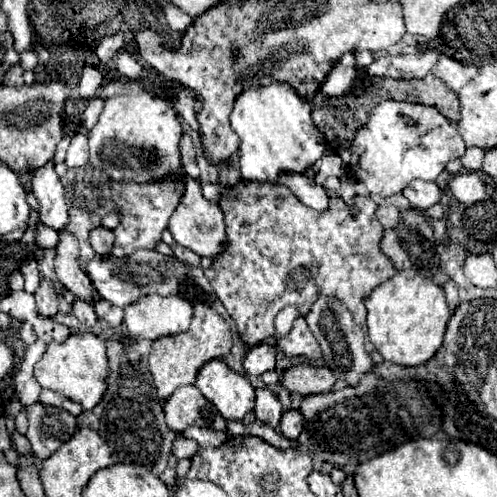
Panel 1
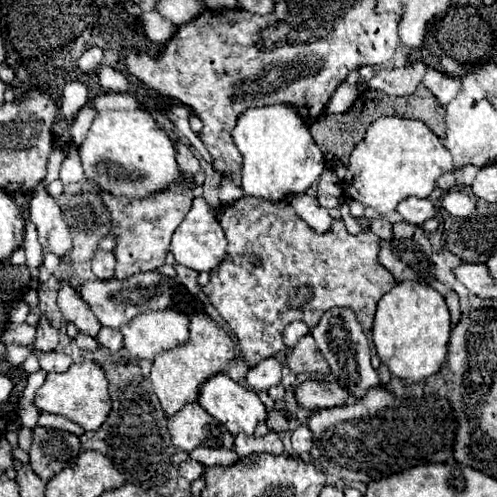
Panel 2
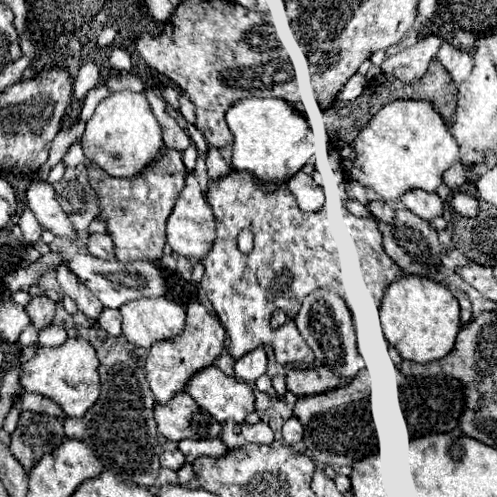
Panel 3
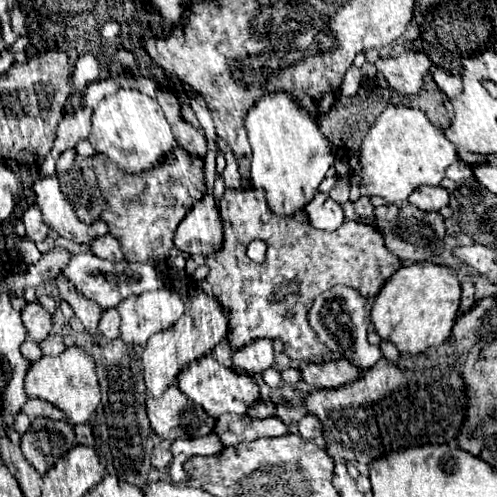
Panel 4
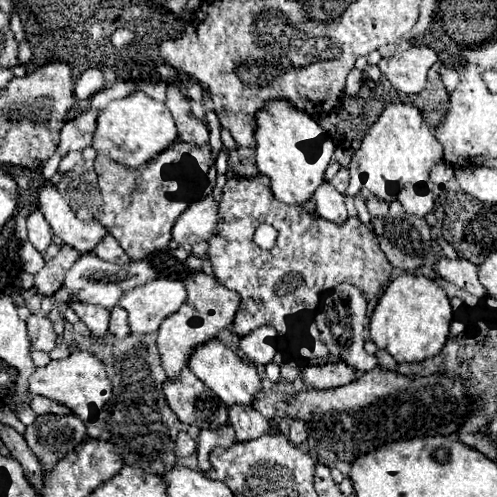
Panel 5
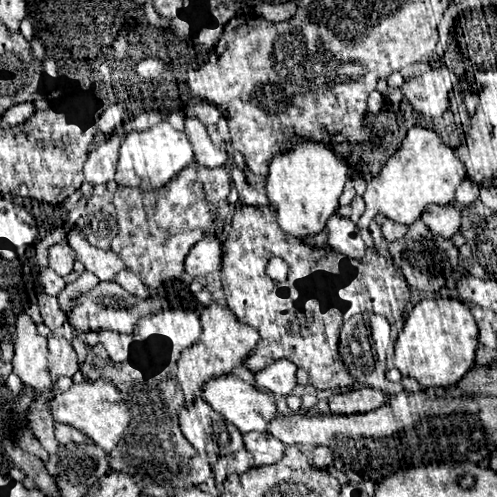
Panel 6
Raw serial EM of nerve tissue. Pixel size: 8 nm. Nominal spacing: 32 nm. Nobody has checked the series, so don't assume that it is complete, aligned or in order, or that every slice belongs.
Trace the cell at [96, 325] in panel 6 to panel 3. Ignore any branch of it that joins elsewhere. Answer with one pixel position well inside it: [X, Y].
[111, 282]

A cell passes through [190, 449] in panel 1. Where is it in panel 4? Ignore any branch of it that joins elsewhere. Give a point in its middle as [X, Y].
[160, 458]

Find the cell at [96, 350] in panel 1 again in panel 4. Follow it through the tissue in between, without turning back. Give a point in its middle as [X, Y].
[69, 382]

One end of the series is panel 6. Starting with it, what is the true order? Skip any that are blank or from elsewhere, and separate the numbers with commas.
6, 5, 4, 3, 2, 1

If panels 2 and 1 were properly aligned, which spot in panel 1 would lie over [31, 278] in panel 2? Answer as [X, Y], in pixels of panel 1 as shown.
[29, 251]

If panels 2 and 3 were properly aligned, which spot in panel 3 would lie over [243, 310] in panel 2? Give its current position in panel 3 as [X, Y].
[234, 302]

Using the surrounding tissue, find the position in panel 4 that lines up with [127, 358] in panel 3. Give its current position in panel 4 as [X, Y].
[124, 358]

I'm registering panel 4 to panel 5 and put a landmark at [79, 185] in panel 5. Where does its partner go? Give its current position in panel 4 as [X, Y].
[79, 184]

